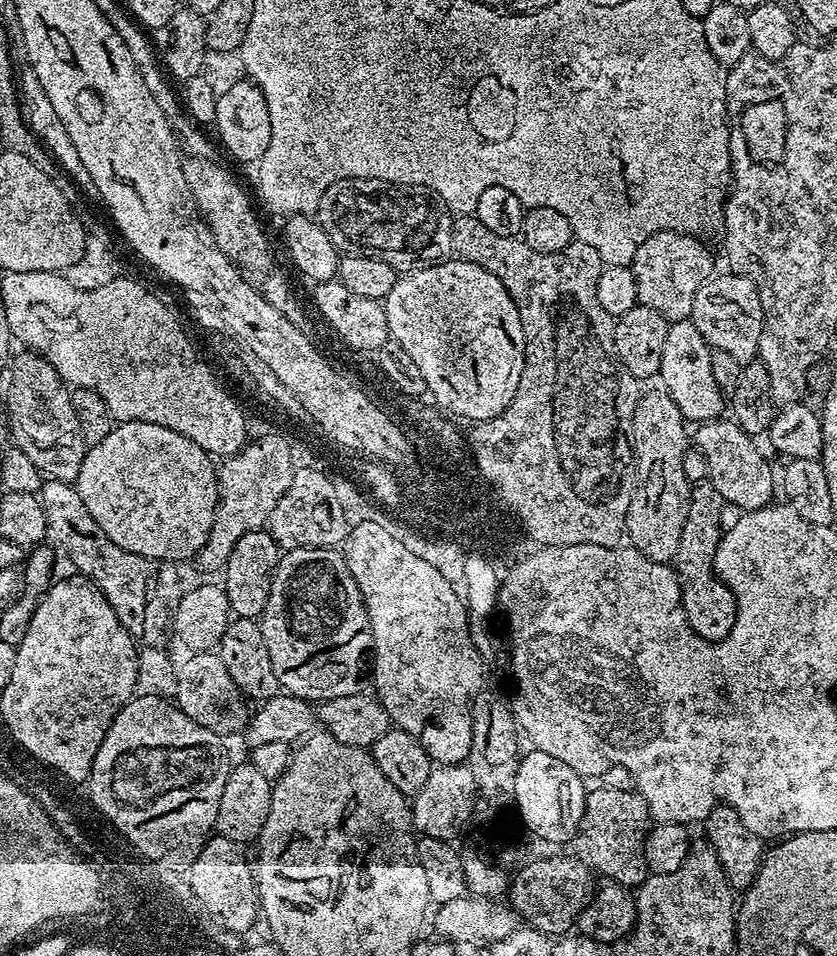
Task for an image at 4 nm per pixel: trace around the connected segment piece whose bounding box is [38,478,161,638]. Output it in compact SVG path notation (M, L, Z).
M45 479L41 483L38 499L46 514L48 536L53 540L51 543L61 553L64 551L68 555L69 562L76 567L73 569L79 575L87 576L100 587L102 594L106 594L106 602L110 602L114 614L118 614L118 622L126 626L133 638L140 638L144 632L144 619L148 616L148 610L155 609L155 596L148 593L152 584L156 584L156 572L161 561L130 554L122 550L122 546L110 542L102 526L98 526L90 510L86 510L86 502L82 502L78 490L71 483Z

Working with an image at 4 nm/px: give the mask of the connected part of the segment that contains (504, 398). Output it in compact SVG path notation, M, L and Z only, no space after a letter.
M449 258L443 264L401 275L382 303L389 337L410 354L422 378L426 378L427 395L436 399L438 407L445 408L453 417L479 422L502 414L502 410L510 406L522 378L524 331L522 318L506 286L502 286L494 274L482 270L482 266Z

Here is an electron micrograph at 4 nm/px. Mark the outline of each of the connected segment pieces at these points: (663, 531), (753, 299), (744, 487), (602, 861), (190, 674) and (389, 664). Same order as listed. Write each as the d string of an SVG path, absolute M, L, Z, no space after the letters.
M663 390L657 392L645 391L641 395L640 401L636 404L634 410L634 418L632 419L632 428L628 432L630 441L630 456L631 459L636 459L636 485L632 488L632 497L626 503L626 511L624 513L624 531L626 533L626 540L631 547L637 548L642 555L650 558L659 564L668 564L675 561L678 554L678 542L682 542L682 525L686 522L686 510L690 510L690 494L692 493L692 484L688 482L685 471L683 469L683 454L690 448L690 432L687 432L686 421L682 413L678 410L678 406L674 406L674 398L670 398L670 394Z
M725 271L725 276L713 275L694 294L694 306L690 319L698 326L698 334L706 338L711 348L726 351L736 358L740 365L749 364L757 359L762 338L762 298L758 298L758 286L750 278L737 276L735 272Z
M731 418L708 420L699 425L694 432L694 448L705 456L708 463L707 479L722 494L725 505L732 504L736 510L753 512L759 508L765 508L773 503L772 496L772 472L760 453L760 448L753 437L747 436Z
M596 786L596 789L589 791L584 797L584 816L580 819L580 831L578 840L584 843L583 855L587 863L597 873L604 875L605 881L621 884L623 888L635 890L648 881L649 871L644 857L646 838L650 831L650 817L648 807L639 792L630 790L610 790L603 786Z
M213 651L195 652L186 657L188 658L184 662L182 660L177 665L178 683L175 686L174 697L176 706L192 721L198 722L200 726L206 727L221 738L226 738L228 734L234 734L238 731L241 733L247 727L250 719L250 708L247 708L247 706L249 707L247 699L234 685L230 674L227 673L226 666L223 665L219 653Z
M379 519L353 523L342 551L350 574L354 574L354 582L358 582L370 618L374 656L376 652L376 699L386 710L389 721L414 734L437 765L465 763L467 756L471 757L474 752L472 699L485 687L485 661L472 641L468 609L461 593L430 562L424 562L389 535Z

